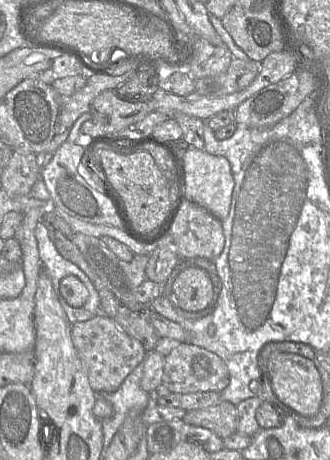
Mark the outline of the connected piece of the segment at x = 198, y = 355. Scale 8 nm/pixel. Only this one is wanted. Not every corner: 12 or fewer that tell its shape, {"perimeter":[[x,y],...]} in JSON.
{"perimeter":[[190,342],[165,356],[170,393],[221,392],[223,360]]}

